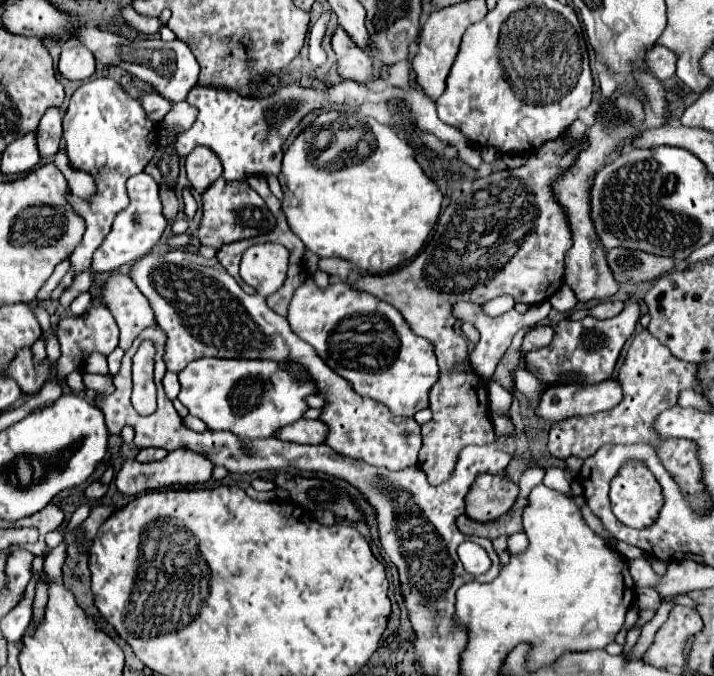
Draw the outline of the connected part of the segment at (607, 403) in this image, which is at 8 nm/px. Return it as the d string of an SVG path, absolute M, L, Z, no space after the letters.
M618 378L576 384L576 386L550 386L538 406L538 414L546 420L564 420L564 416L586 416L618 406L624 394Z

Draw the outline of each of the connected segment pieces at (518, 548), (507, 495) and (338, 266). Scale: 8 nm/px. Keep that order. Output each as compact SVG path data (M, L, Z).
M522 532L516 533L514 536L508 538L508 548L510 548L512 554L522 552L522 550L526 548L526 544L528 544L528 538L526 538Z
M478 474L472 482L466 502L466 516L488 522L502 516L516 500L518 486L506 474Z
M322 258L322 260L318 262L318 268L324 270L324 272L328 272L330 276L336 274L336 276L340 276L342 280L346 280L348 274L350 274L350 270L352 270L350 262L340 260L340 258Z

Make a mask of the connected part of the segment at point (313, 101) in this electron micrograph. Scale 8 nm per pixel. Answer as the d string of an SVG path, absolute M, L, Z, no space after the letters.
M346 80L346 82L340 82L340 84L334 84L334 86L326 86L326 88L304 88L300 84L284 84L280 86L280 90L274 94L274 96L268 96L268 98L246 98L234 90L218 90L218 88L208 88L208 86L196 86L192 88L192 92L188 94L188 102L192 106L196 106L200 110L196 122L192 124L190 130L182 132L180 134L180 140L176 140L176 152L180 152L180 156L188 156L196 146L206 146L210 148L222 162L222 168L224 168L224 178L226 180L246 180L248 176L278 176L280 174L280 168L282 168L282 146L288 138L288 134L300 124L300 120L318 110L318 108L330 108L332 104L338 104L338 106L352 106L352 108L358 108L362 106L364 102L380 102L380 100L388 100L388 92L386 88L380 90L380 86L376 88L366 88L362 84L356 84L352 80Z

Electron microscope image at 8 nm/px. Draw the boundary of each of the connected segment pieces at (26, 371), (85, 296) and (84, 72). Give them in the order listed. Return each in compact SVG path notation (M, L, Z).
M24 348L24 352L18 352L18 358L10 364L8 376L20 384L24 394L34 394L50 378L50 362L44 360L42 364L34 364L32 352Z
M82 292L72 304L70 304L70 310L72 310L72 314L74 316L80 316L80 314L84 314L86 310L88 310L88 306L90 306L90 302L92 302L92 294L90 292Z
M82 44L72 48L66 46L60 54L58 70L66 80L88 80L96 72L94 54Z

